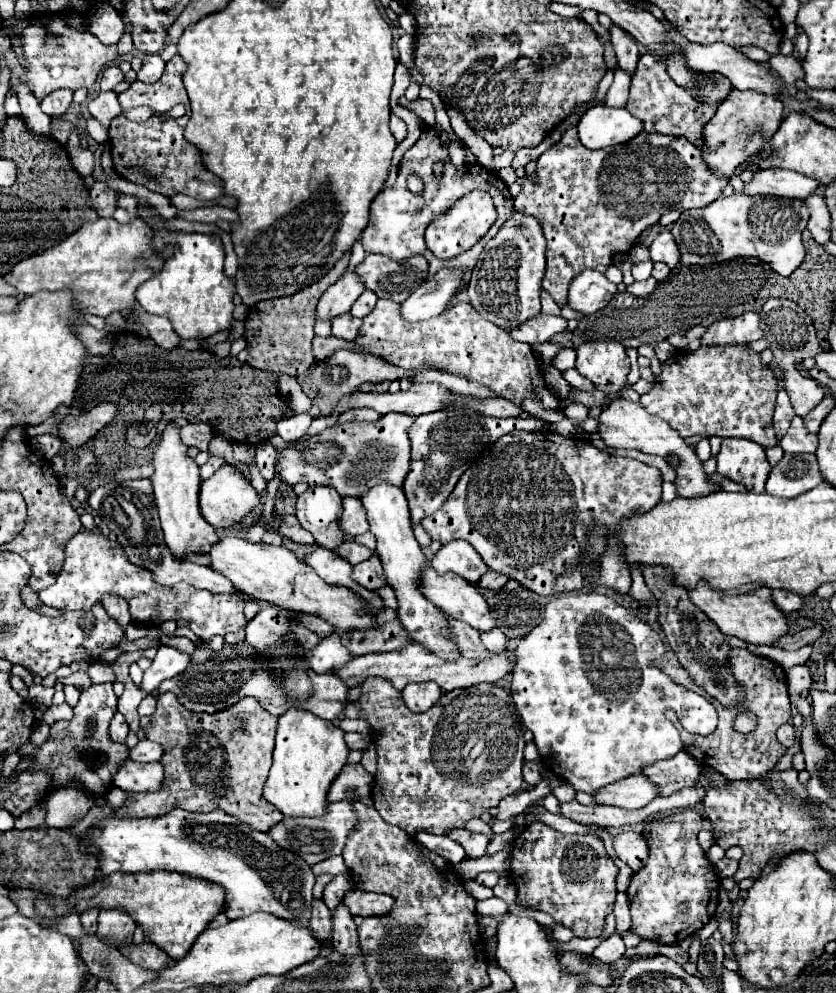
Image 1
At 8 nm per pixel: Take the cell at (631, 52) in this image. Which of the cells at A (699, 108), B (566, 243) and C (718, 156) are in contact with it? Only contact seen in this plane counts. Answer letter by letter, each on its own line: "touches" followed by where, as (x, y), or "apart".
A: touches (636, 63)
B: apart
C: apart

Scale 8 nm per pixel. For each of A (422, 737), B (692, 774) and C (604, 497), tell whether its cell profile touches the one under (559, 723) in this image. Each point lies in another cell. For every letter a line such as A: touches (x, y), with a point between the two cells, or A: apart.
A: touches (516, 709)
B: touches (661, 760)
C: touches (566, 591)

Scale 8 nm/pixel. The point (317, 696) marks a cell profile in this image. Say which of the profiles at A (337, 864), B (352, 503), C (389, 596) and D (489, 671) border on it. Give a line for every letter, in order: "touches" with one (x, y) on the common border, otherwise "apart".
A: apart
B: apart
C: apart
D: touches (342, 678)

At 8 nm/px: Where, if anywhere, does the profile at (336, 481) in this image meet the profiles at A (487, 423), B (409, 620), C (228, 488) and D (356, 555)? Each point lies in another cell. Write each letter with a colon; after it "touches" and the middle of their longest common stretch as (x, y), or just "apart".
A: touches (409, 452)
B: touches (379, 482)
C: apart
D: apart

